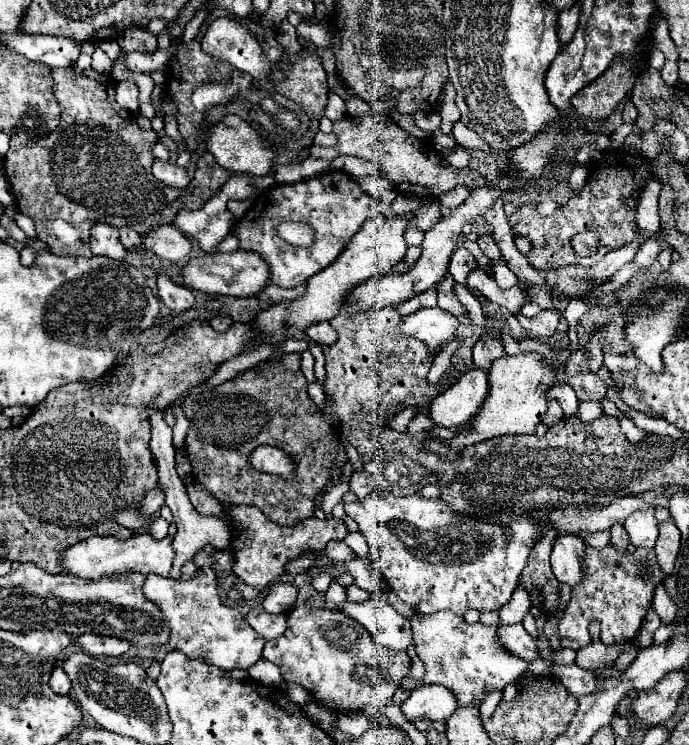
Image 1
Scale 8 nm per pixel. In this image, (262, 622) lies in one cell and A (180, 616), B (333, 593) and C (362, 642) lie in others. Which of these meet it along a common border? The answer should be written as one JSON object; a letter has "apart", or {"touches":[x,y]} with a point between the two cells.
{"A":{"touches":[253,629]},"B":"apart","C":{"touches":[282,633]}}

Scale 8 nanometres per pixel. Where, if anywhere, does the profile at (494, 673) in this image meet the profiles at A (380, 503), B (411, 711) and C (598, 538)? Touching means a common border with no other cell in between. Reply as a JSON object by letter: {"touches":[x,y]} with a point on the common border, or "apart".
{"A":{"touches":[438,611]},"B":{"touches":[447,689]},"C":"apart"}

